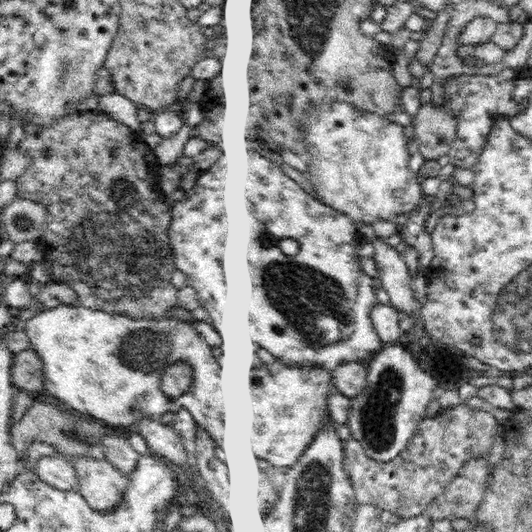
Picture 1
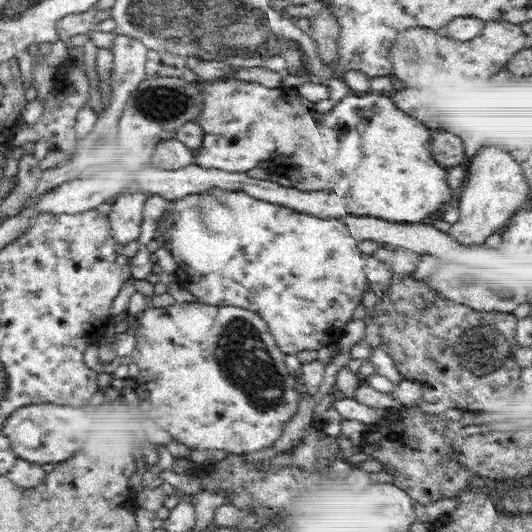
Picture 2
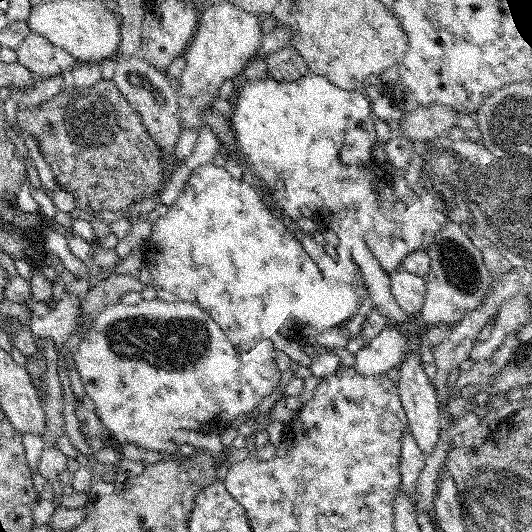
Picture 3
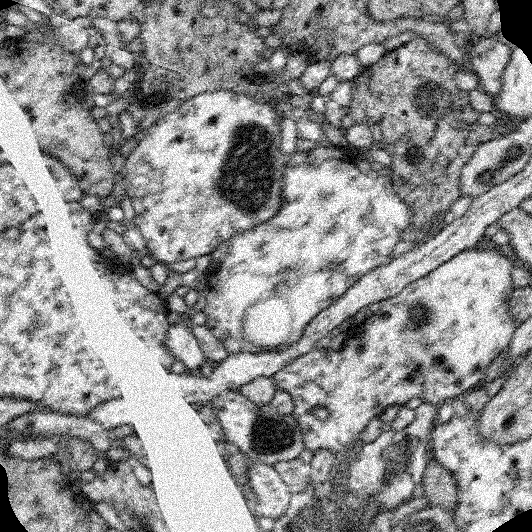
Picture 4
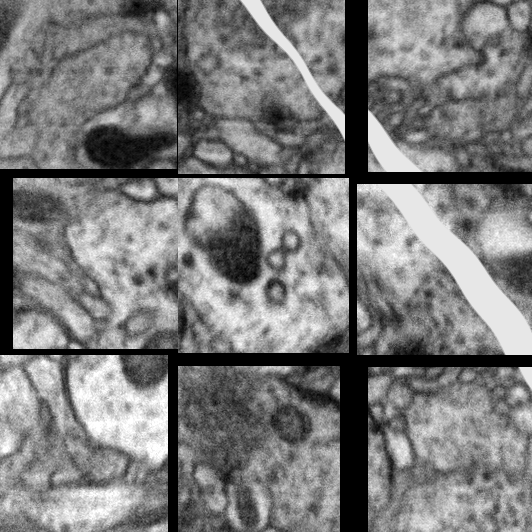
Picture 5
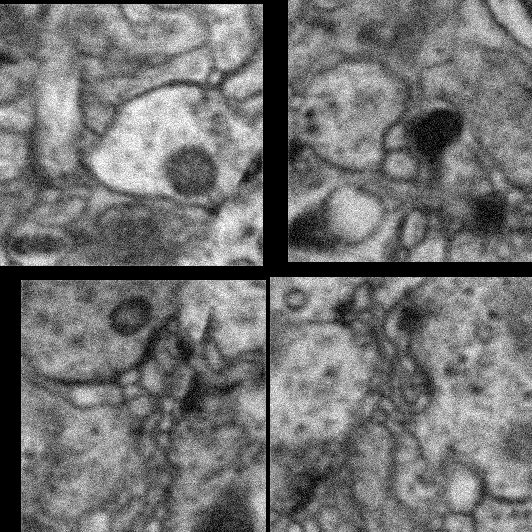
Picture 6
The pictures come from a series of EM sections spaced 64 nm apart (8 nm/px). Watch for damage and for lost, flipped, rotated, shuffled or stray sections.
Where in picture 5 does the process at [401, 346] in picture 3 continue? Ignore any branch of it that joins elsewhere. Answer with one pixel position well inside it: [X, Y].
[241, 135]

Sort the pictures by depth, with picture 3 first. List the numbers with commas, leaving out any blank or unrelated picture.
3, 2, 4, 6, 5, 1

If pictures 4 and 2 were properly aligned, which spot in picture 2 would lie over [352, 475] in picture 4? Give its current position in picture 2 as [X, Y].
[225, 39]

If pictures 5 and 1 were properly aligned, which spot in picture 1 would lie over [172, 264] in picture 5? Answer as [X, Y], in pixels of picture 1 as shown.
[264, 362]

